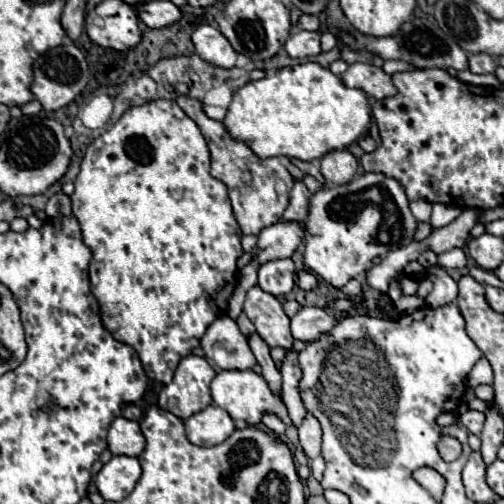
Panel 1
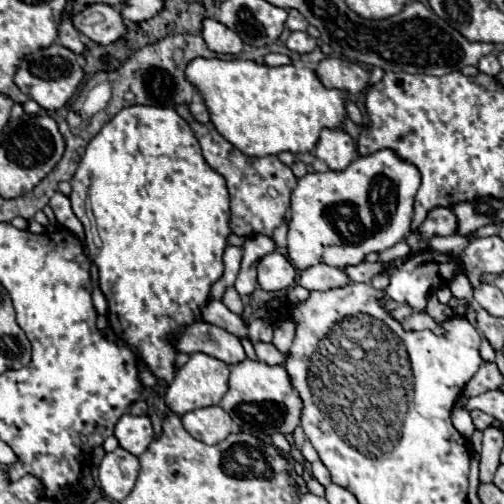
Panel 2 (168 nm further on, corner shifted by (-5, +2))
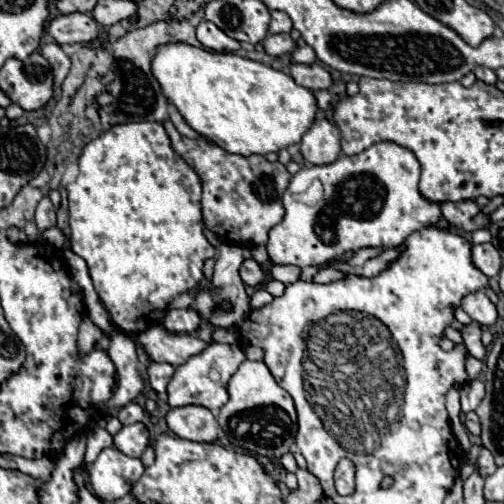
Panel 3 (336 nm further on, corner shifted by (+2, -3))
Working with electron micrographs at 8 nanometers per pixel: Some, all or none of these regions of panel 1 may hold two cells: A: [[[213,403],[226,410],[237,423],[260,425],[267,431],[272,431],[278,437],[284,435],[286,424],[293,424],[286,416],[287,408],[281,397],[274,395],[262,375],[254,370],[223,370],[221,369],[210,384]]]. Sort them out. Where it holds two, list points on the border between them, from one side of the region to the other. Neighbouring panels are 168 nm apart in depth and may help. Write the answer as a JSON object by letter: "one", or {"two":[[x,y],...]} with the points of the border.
{"A":{"two":[[286,423],[276,413],[266,411],[260,418],[260,424]]}}

